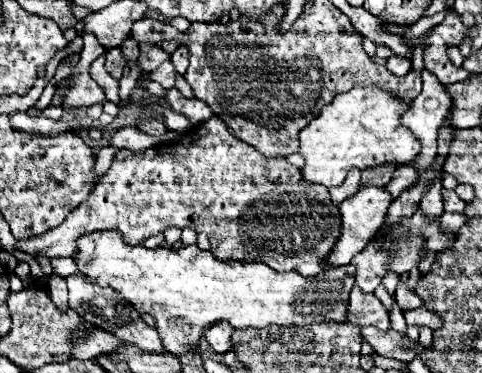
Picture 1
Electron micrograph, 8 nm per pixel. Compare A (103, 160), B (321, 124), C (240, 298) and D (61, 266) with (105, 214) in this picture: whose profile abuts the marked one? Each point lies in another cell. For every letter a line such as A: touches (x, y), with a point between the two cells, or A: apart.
A: touches (110, 164)
B: touches (316, 185)
C: touches (267, 265)
D: touches (62, 256)

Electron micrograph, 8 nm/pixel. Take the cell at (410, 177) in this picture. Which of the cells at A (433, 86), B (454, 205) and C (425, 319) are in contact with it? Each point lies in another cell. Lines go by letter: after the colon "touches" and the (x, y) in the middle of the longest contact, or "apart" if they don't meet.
A: touches (415, 169)
B: apart
C: apart

